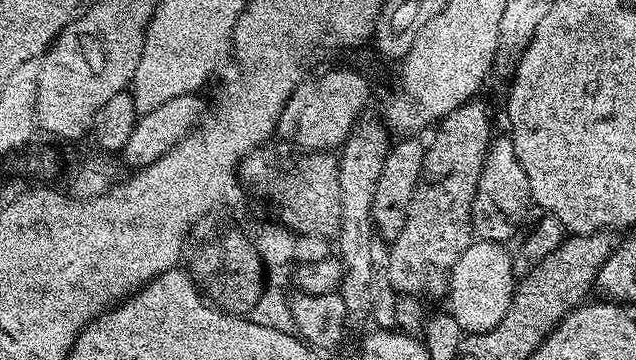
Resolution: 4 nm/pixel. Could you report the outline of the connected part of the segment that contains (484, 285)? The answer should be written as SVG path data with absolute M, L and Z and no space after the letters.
M475 240L453 267L448 290L449 314L467 334L491 330L507 315L517 286L511 252L501 242Z

